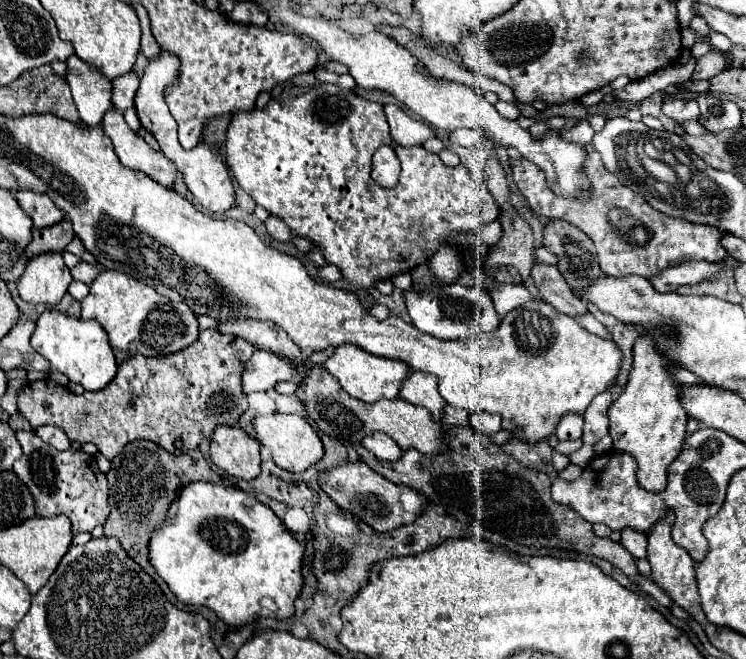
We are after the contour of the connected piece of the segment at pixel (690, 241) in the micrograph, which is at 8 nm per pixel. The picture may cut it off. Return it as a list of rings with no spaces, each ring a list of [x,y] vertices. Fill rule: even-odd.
[[[588,146],[586,166],[584,174],[590,180],[590,200],[580,202],[578,198],[570,196],[556,196],[548,182],[544,172],[526,158],[508,158],[512,178],[522,192],[522,196],[528,200],[528,206],[534,214],[544,216],[548,220],[564,220],[580,228],[594,244],[598,252],[598,262],[604,274],[608,276],[644,276],[650,278],[658,274],[660,270],[674,266],[678,262],[686,260],[704,260],[704,262],[718,262],[718,258],[724,258],[724,248],[720,246],[720,238],[726,234],[722,230],[714,230],[714,226],[702,226],[688,222],[684,218],[666,216],[658,210],[654,210],[640,194],[632,192],[620,180],[610,174],[600,154]],[[632,224],[640,224],[646,238],[644,242],[630,242],[626,232],[632,232]]]

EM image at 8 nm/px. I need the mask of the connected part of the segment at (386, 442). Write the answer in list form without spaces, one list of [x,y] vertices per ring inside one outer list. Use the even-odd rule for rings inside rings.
[[[372,432],[366,438],[362,438],[362,444],[378,458],[378,460],[388,460],[394,462],[400,458],[402,450],[396,446],[396,442],[384,434],[384,432]]]

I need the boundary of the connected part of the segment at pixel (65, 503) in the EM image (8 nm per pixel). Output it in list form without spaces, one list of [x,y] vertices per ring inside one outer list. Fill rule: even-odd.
[[[16,432],[18,442],[24,450],[22,458],[14,462],[16,476],[30,488],[34,498],[34,508],[38,516],[56,516],[64,514],[72,522],[72,534],[92,532],[92,528],[102,526],[110,514],[108,506],[108,482],[100,472],[96,474],[94,458],[82,450],[68,448],[58,452],[50,448],[36,432]]]

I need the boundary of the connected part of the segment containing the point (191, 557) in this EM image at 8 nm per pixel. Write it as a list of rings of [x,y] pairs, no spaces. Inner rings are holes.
[[[190,482],[182,486],[176,494],[164,524],[160,524],[148,546],[148,558],[156,574],[168,584],[178,602],[192,606],[206,606],[216,612],[216,616],[228,626],[242,626],[254,622],[262,616],[292,618],[294,600],[300,594],[304,584],[302,580],[302,554],[304,544],[296,534],[292,534],[282,520],[258,498],[248,496],[240,488],[212,484],[212,482]],[[260,598],[272,598],[278,606],[278,612],[262,610]]]

